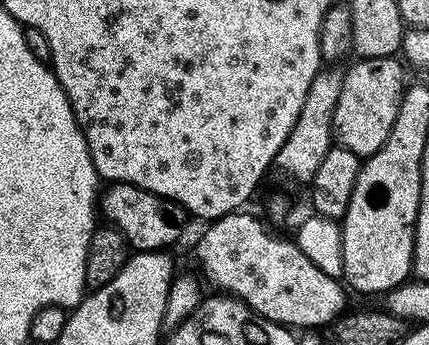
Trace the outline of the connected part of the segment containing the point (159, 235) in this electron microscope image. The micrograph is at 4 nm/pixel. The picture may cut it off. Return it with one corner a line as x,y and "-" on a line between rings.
113,183
109,189
100,194
99,213
105,217
112,228
118,229
134,250
143,253
156,253
168,250
181,237
181,224
187,220
185,208
168,201
165,197
157,197
134,185

